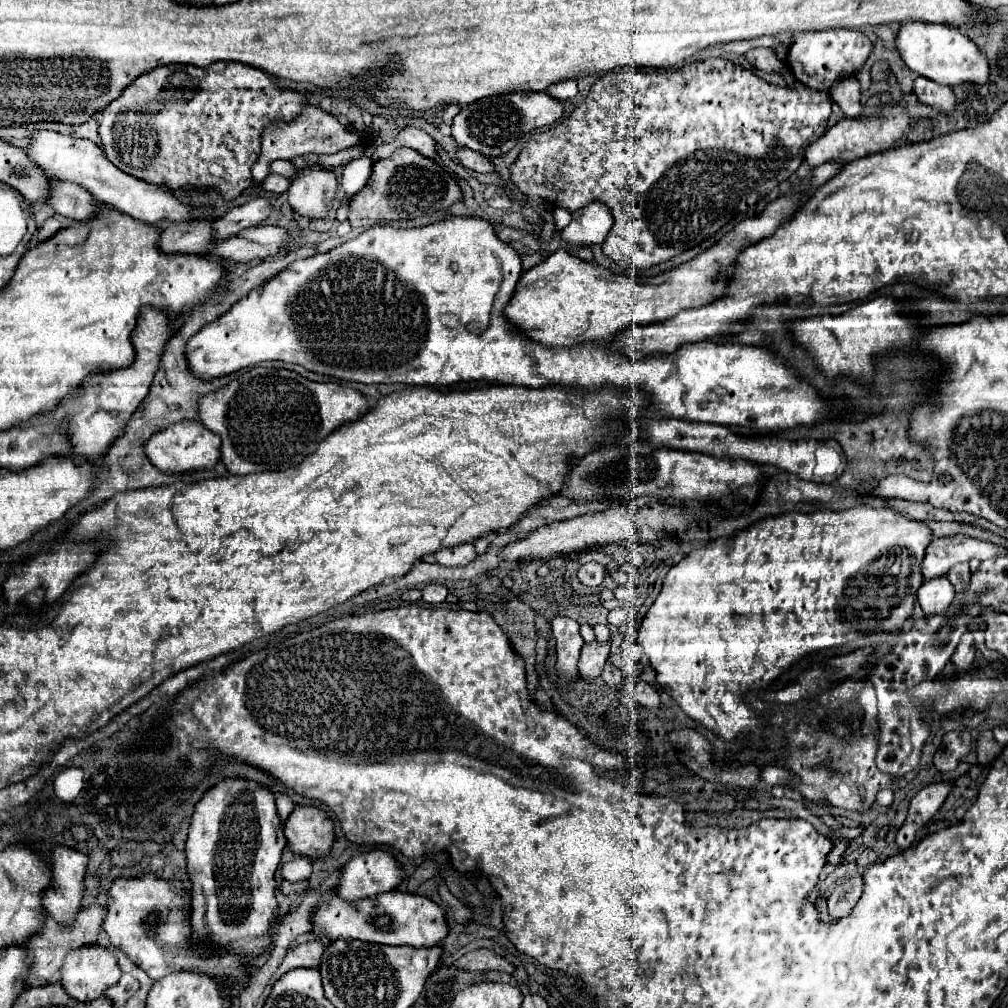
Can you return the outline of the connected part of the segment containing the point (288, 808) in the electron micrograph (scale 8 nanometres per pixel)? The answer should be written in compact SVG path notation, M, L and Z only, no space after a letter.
M278 794L278 796L276 796L276 808L278 808L278 816L282 818L282 822L286 822L286 818L290 816L294 804L292 804L292 800L290 800L288 796Z

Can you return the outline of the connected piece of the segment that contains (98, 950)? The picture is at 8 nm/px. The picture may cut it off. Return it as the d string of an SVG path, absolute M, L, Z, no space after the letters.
M100 944L70 952L60 972L64 990L80 1002L92 1002L100 998L106 988L118 982L122 974L114 950Z

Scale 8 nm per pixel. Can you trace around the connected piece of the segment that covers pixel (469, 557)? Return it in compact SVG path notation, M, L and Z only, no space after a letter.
M460 544L460 546L454 546L454 548L448 548L448 550L438 550L438 554L434 554L438 564L442 566L452 566L452 568L458 568L458 566L466 566L470 562L474 562L478 558L476 554L476 548L474 544Z

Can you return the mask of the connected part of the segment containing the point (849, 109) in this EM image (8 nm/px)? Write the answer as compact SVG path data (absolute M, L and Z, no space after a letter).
M844 80L842 84L834 86L834 92L830 92L832 100L842 108L844 116L854 118L862 114L862 104L860 104L860 84L858 80Z

